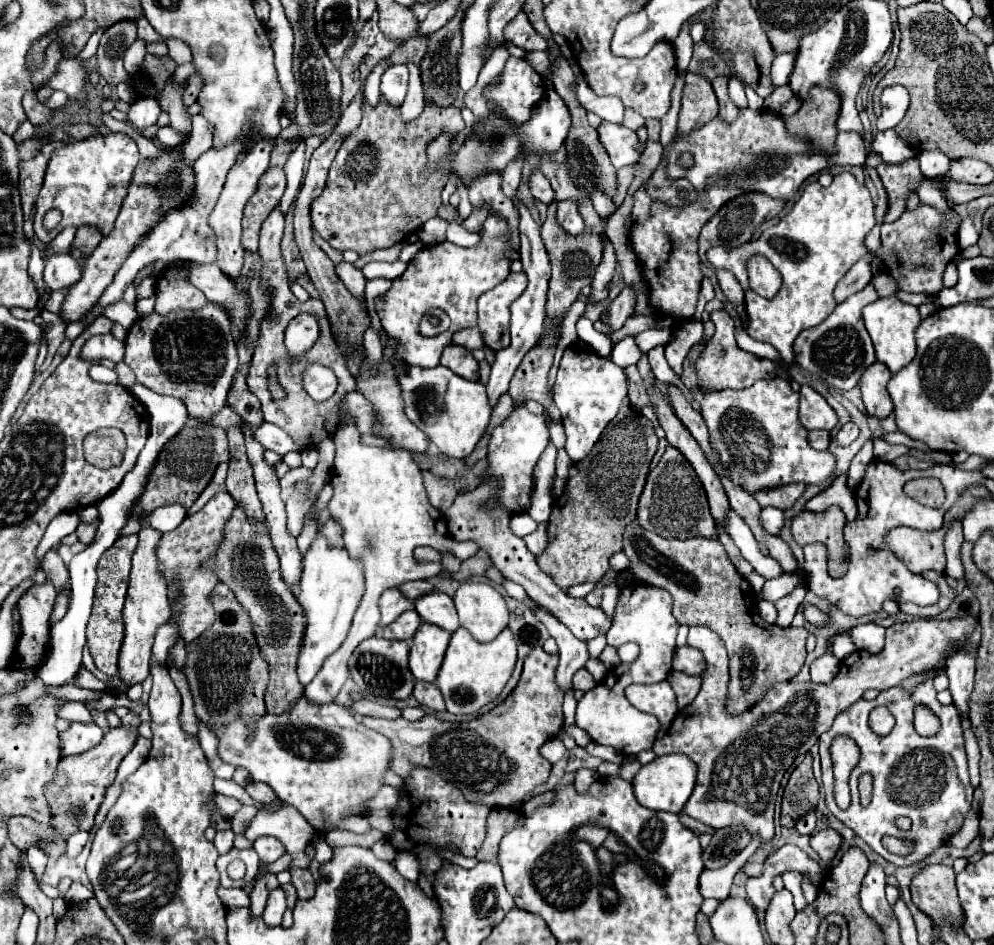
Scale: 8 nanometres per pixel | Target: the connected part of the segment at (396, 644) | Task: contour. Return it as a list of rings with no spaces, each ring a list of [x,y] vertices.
[[[370,637],[362,641],[348,661],[350,677],[362,693],[370,693],[376,697],[392,697],[392,699],[408,699],[412,695],[416,679],[408,669],[408,643],[406,641],[388,641],[380,637]]]

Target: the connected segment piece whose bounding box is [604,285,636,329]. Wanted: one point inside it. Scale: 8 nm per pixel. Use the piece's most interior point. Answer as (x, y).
(622, 307)

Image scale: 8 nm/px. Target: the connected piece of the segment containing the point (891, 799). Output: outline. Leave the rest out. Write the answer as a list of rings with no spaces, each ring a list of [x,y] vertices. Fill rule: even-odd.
[[[932,679],[920,683],[920,687],[916,687],[912,695],[904,695],[900,687],[894,687],[894,689],[882,691],[874,701],[866,701],[866,699],[856,701],[852,707],[848,707],[834,719],[834,725],[830,727],[830,731],[820,735],[820,759],[822,759],[822,783],[826,789],[826,805],[832,811],[832,815],[838,817],[846,827],[854,829],[854,833],[860,835],[886,861],[898,867],[920,865],[928,855],[940,849],[944,845],[944,839],[948,839],[952,831],[962,829],[962,823],[972,807],[974,789],[968,779],[966,749],[964,749],[960,717],[954,705],[946,707],[936,699],[936,689],[932,685]],[[918,703],[930,707],[942,721],[942,727],[934,737],[920,737],[912,727],[914,705]],[[878,705],[888,707],[890,713],[896,717],[896,725],[892,733],[886,737],[876,735],[868,727],[868,713]],[[836,735],[846,735],[854,739],[862,753],[856,769],[850,775],[852,803],[846,811],[838,807],[834,797],[834,773],[832,759],[830,759],[830,745]],[[862,773],[872,773],[874,777],[872,801],[868,807],[862,807],[860,797],[858,797],[858,777]],[[902,815],[912,819],[912,827],[908,831],[902,831],[896,827],[896,819]],[[884,835],[894,835],[900,839],[914,839],[916,849],[908,857],[892,855],[880,843]]]

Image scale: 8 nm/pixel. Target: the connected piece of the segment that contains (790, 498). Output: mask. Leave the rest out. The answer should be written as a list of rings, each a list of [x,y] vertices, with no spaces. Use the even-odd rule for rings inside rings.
[[[792,483],[782,485],[768,491],[758,491],[754,497],[760,503],[760,507],[778,507],[778,509],[790,509],[796,499],[800,499],[806,491],[804,483]]]

